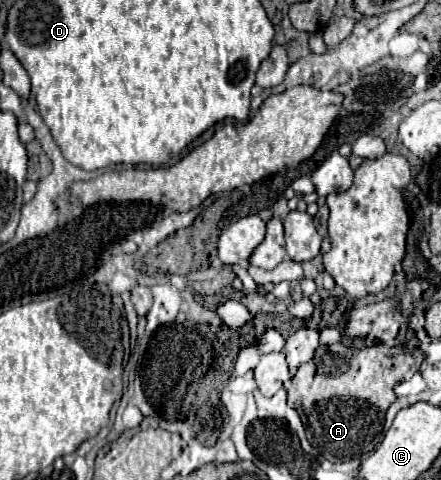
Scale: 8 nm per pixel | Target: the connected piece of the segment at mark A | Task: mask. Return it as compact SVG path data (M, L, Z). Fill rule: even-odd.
M343 343L321 345L315 357L297 369L287 403L301 413L309 443L327 461L351 461L381 443L385 411L395 401L393 387L410 380L424 358L419 347L405 347L402 343L392 347L379 343L357 351Z

